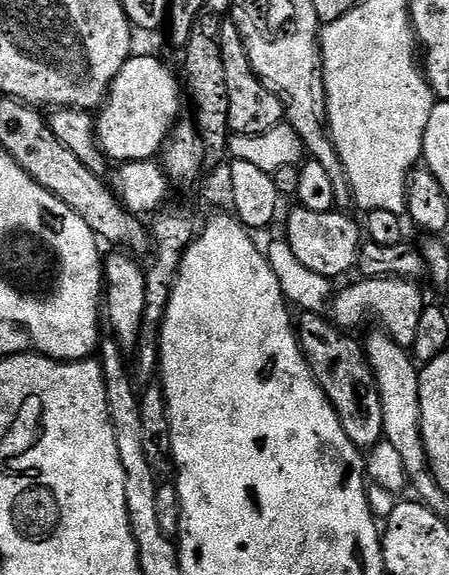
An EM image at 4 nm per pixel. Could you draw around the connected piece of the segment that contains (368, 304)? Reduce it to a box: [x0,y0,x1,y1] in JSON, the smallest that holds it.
[330,278,426,349]

